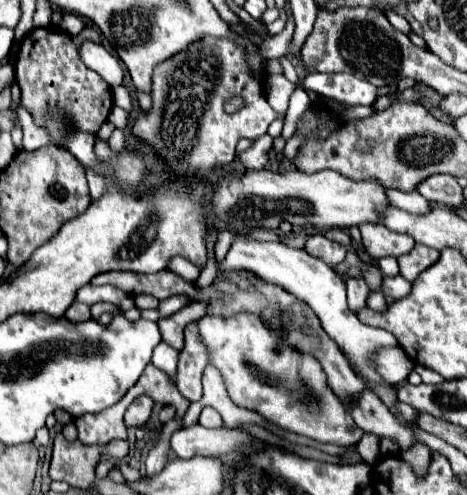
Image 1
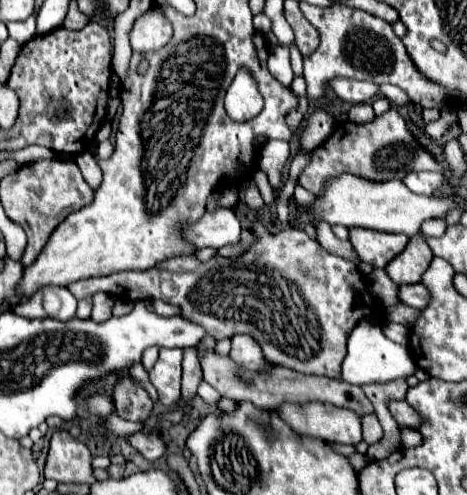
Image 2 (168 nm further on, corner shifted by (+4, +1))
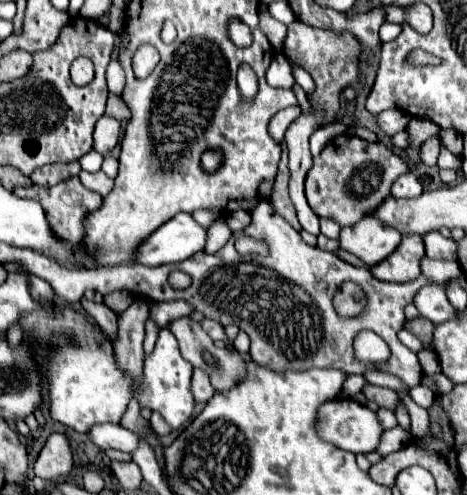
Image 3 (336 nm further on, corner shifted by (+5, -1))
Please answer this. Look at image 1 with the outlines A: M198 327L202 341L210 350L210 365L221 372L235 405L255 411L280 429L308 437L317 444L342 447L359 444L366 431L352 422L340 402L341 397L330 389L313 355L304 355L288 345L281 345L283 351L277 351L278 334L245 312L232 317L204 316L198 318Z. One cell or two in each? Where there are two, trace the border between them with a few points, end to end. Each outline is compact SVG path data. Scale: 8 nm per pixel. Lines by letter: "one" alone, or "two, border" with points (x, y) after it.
A: one

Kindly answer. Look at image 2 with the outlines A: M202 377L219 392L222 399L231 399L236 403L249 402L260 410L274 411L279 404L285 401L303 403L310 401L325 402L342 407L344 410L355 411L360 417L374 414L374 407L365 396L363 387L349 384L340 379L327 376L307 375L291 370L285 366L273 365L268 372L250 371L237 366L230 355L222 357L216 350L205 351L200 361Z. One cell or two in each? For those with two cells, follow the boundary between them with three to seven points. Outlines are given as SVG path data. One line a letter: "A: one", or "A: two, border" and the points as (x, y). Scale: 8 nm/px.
A: one

